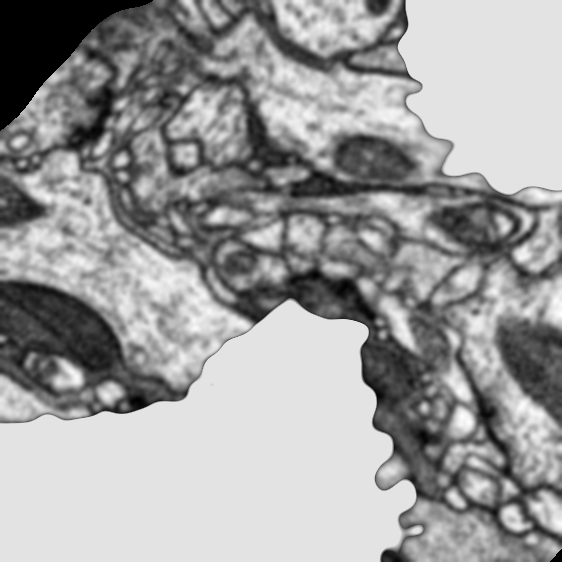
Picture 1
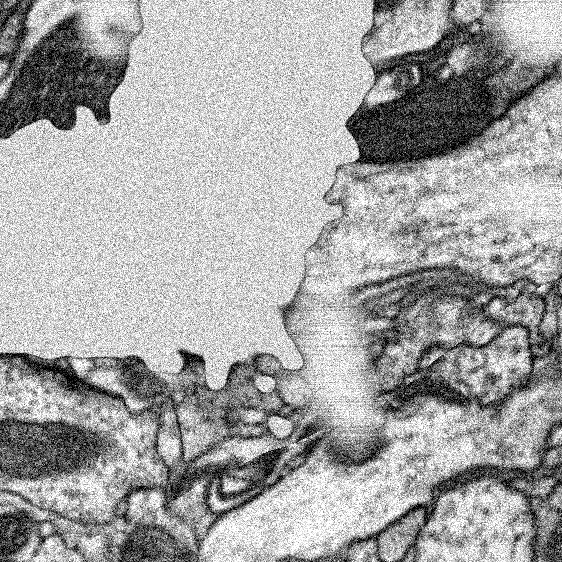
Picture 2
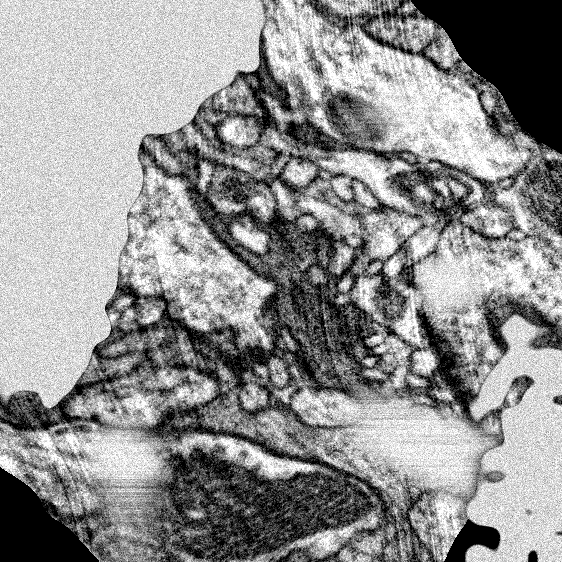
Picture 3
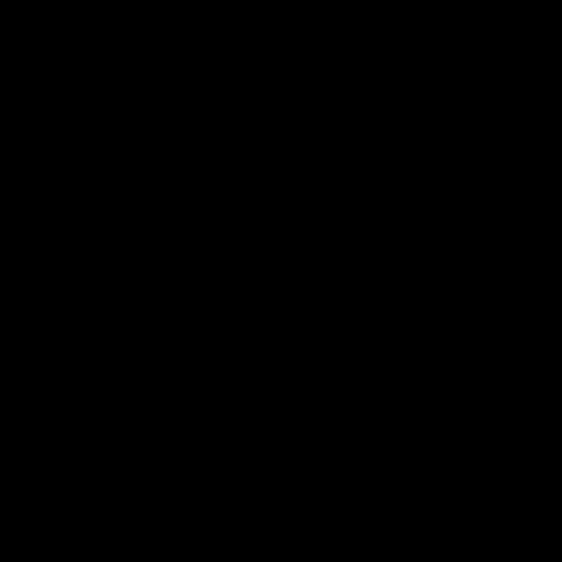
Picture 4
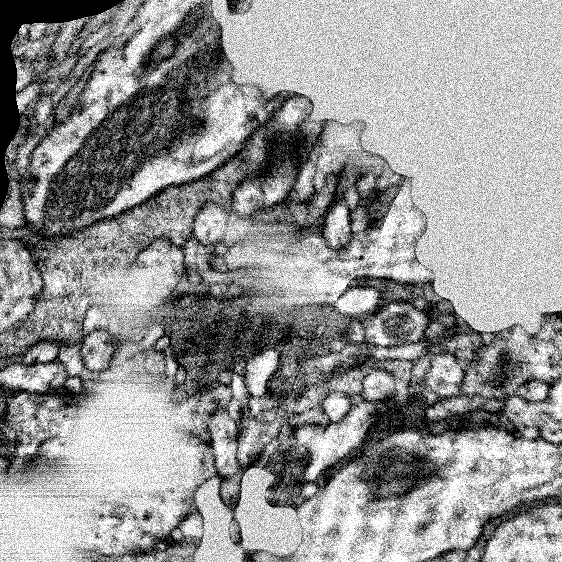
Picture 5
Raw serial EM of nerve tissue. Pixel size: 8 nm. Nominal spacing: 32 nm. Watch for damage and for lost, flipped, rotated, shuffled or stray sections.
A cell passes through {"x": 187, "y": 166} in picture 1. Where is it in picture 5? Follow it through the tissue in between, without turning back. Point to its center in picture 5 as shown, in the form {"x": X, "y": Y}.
{"x": 536, "y": 391}

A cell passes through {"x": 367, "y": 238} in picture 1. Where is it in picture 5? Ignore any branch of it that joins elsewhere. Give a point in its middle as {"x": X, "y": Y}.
{"x": 338, "y": 406}

